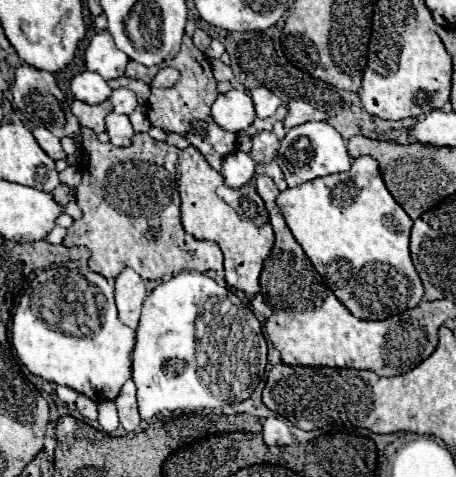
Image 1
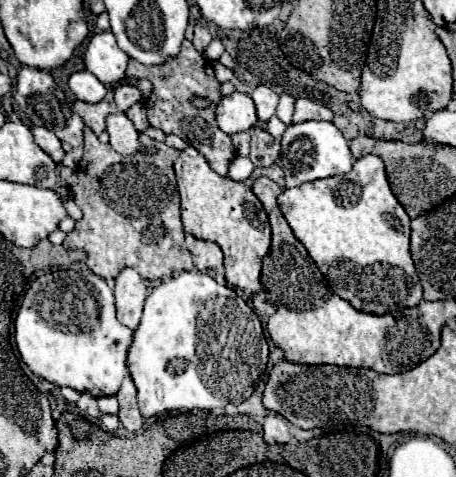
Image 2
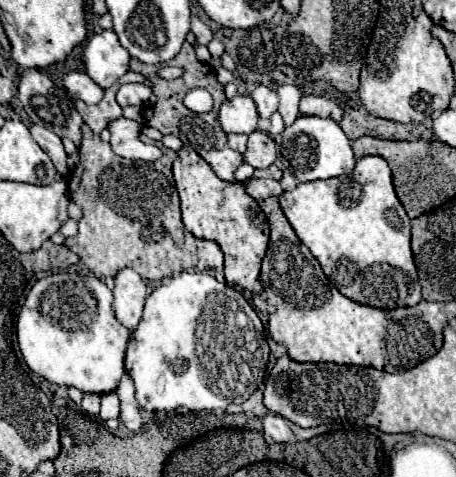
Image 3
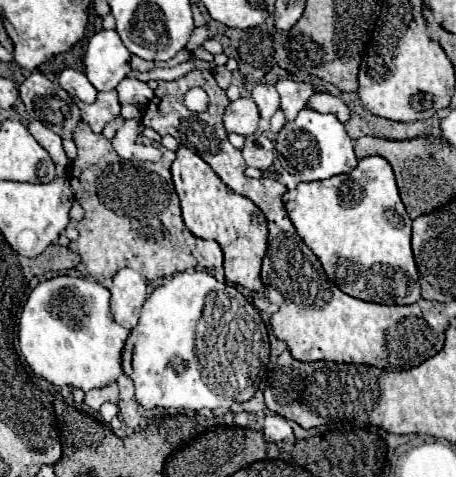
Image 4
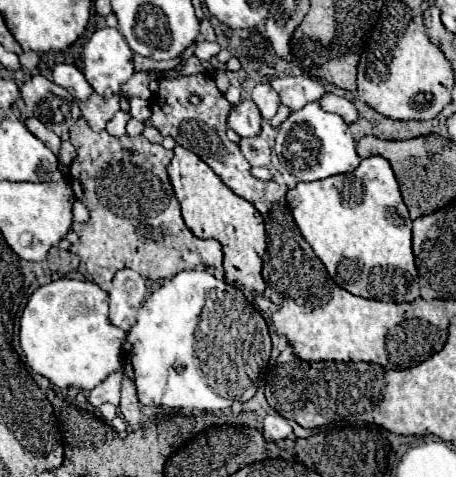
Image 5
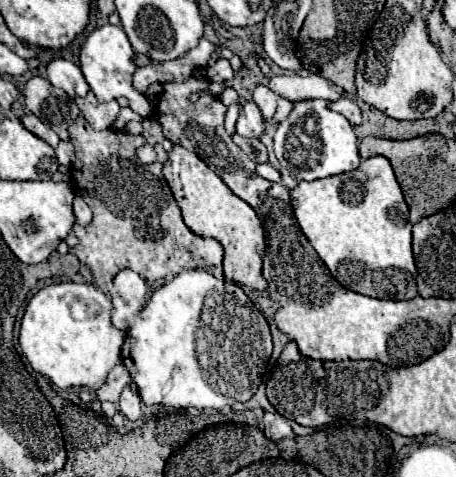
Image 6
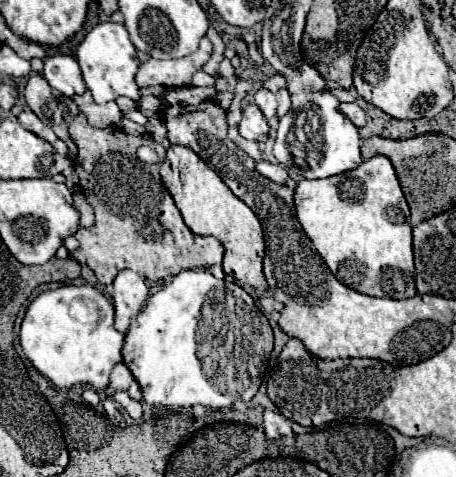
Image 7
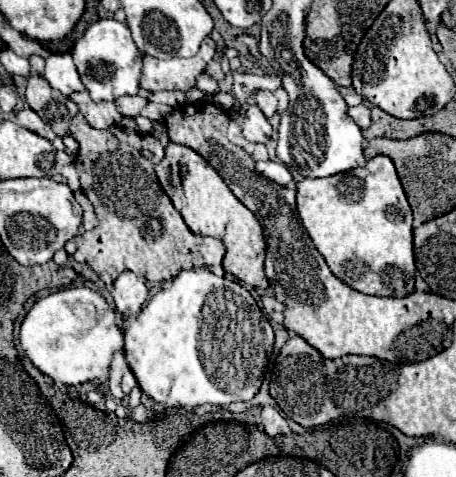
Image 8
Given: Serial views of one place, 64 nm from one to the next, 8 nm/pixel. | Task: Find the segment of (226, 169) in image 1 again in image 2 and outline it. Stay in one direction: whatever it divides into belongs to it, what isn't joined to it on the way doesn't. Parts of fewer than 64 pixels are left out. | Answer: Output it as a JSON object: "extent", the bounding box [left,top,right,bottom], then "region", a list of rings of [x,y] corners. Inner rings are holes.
{"extent":[230,156,254,182],"region":[[[238,156],[232,164],[230,164],[230,178],[236,180],[236,182],[242,182],[246,180],[254,170],[254,164],[250,162],[250,158],[246,156]]]}

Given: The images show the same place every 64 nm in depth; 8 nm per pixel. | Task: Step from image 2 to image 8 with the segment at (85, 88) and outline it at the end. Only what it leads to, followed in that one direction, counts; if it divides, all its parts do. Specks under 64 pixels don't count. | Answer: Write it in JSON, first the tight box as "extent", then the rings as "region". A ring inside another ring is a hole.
{"extent":[44,54,84,96],"region":[[[50,54],[46,58],[44,78],[48,80],[48,84],[54,90],[62,92],[64,96],[70,96],[72,92],[84,90],[84,84],[76,72],[76,66],[74,66],[70,54]]]}

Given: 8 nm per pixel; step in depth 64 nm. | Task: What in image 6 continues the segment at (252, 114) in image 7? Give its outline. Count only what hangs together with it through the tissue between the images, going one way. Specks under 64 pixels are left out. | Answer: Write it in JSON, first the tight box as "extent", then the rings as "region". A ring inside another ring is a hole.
{"extent":[236,102,266,138],"region":[[[246,102],[240,110],[240,118],[236,122],[236,132],[244,138],[260,138],[266,130],[266,122],[260,116],[260,110],[254,102]]]}

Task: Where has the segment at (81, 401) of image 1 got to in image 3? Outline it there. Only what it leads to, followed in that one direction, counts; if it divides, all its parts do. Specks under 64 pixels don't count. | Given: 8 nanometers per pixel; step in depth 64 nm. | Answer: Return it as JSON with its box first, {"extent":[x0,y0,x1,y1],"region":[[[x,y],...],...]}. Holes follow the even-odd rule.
{"extent":[82,394,102,414],"region":[[[84,394],[84,400],[82,400],[82,408],[88,412],[88,414],[98,414],[100,410],[100,400],[102,400],[102,394]]]}

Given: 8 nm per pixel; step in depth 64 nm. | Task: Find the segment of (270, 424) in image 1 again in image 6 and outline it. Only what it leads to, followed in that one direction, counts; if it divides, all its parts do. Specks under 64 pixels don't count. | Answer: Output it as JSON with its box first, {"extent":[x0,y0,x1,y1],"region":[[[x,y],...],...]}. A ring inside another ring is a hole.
{"extent":[264,412,296,440],"region":[[[266,412],[264,414],[264,434],[268,440],[282,440],[282,438],[294,438],[296,434],[290,428],[290,422],[280,416],[278,412]]]}

